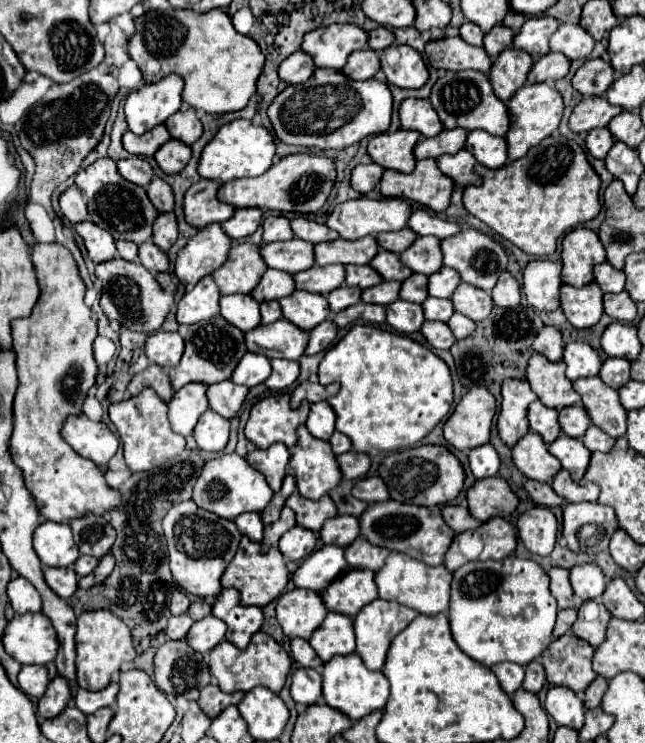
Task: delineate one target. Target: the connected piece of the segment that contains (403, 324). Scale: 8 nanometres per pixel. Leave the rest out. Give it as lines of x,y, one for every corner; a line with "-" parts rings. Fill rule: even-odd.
396,300
394,304
386,306
386,322
400,334
418,332
424,322
422,306
406,300

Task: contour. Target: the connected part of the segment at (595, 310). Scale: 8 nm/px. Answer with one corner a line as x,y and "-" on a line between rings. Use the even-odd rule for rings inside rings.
590,282
582,288
572,288
572,286
562,284
560,286
560,308
574,328
578,330
592,328
604,312
602,290
598,288
596,282

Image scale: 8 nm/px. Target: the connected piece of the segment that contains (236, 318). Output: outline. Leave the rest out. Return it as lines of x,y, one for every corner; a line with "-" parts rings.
230,294
220,298
220,314
228,324
238,326
242,332
248,332
260,324
258,302
250,294

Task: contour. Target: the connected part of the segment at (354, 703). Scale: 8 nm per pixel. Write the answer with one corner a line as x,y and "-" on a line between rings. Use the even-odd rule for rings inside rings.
358,654
334,656
324,664
324,700
330,708
340,710
352,720
360,720
366,714
384,708
388,700
388,680
382,672
368,670

